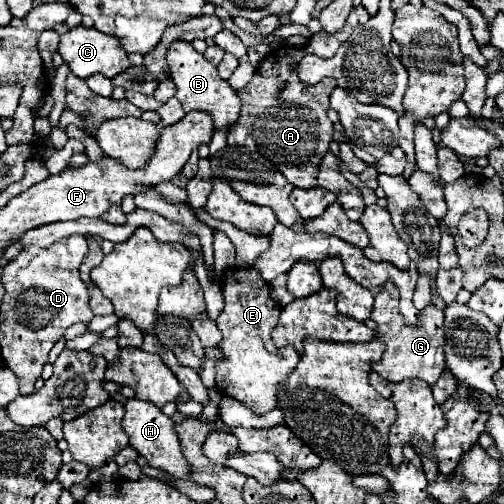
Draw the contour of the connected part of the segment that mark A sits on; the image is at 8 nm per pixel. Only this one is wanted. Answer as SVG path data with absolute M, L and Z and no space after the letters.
M359 5L353 7L345 27L337 33L315 33L303 47L281 47L271 51L261 65L257 67L255 77L237 91L241 97L241 117L229 129L227 139L235 141L237 145L245 145L251 151L259 151L267 157L283 175L285 179L301 189L315 187L315 179L319 173L319 165L323 155L329 149L333 139L333 123L327 117L329 109L329 95L337 87L335 79L323 79L315 85L305 85L297 77L297 63L305 53L315 53L323 59L329 59L337 53L339 45L347 41L347 37L359 25L369 21L369 13Z

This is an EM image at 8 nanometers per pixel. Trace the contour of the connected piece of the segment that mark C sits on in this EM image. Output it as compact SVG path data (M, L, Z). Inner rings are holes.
M75 27L75 29L69 29L65 35L61 35L61 43L59 43L59 49L61 57L67 61L69 69L73 71L73 75L81 77L81 79L87 79L95 73L103 73L105 77L115 77L123 71L127 71L131 67L131 61L129 61L129 55L127 51L123 49L119 37L109 37L101 31L97 31L95 27L87 29L87 27Z

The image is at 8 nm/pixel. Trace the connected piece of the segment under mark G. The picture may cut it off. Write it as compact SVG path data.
M387 283L375 295L371 319L377 323L377 337L385 341L387 347L383 359L373 365L373 371L377 371L383 379L393 383L399 383L403 379L423 379L429 385L435 385L445 369L444 313L437 307L427 307L423 311L423 321L419 325L405 325L397 309L397 301L399 301L397 289L391 283Z

